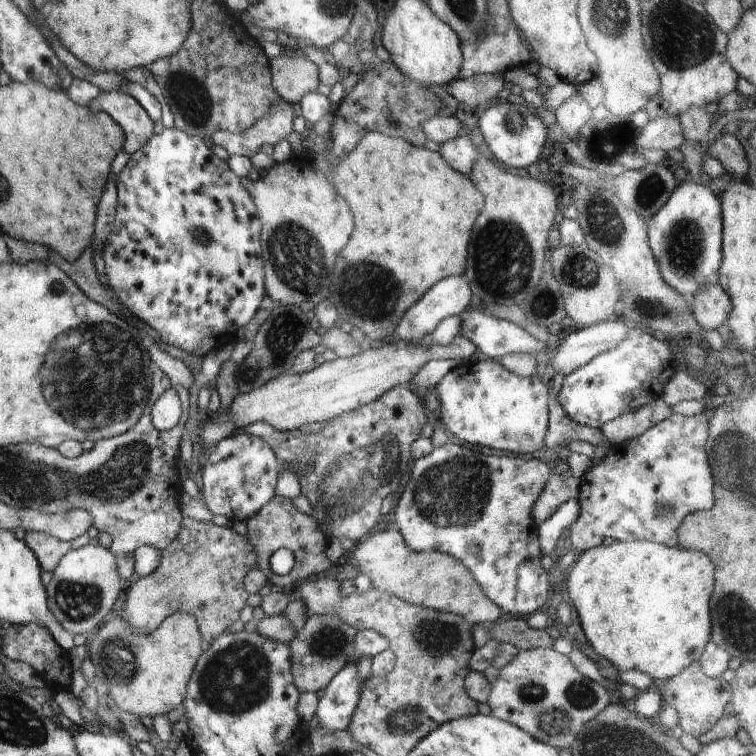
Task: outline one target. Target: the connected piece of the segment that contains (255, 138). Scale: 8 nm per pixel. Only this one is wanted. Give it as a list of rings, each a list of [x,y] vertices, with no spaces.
[[[277,101],[268,116],[256,121],[248,130],[239,133],[216,131],[211,134],[214,145],[222,146],[230,155],[252,158],[263,144],[278,144],[294,134],[292,106],[286,101]]]

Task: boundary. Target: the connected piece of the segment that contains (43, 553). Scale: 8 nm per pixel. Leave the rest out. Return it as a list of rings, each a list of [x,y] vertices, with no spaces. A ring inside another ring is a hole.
[[[28,531],[25,534],[28,548],[35,552],[35,556],[43,565],[45,571],[54,572],[62,562],[62,558],[71,549],[68,541],[61,541],[55,536],[50,536],[38,531]]]

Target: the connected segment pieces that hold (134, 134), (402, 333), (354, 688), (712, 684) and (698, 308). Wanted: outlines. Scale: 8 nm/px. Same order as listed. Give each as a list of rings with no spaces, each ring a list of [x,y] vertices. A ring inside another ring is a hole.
[[[112,89],[102,91],[89,104],[96,112],[107,112],[125,132],[123,150],[132,154],[142,148],[154,135],[154,122],[142,105],[128,93]]]
[[[450,276],[440,280],[438,284],[434,284],[424,296],[420,297],[418,302],[415,302],[400,319],[396,327],[396,334],[400,336],[400,341],[420,341],[426,340],[434,332],[441,320],[446,317],[460,316],[470,304],[475,301],[471,294],[471,288],[460,278],[460,276]]]
[[[350,663],[340,669],[318,701],[315,714],[320,720],[320,727],[345,730],[360,700],[363,684],[364,681],[358,675],[357,663]]]
[[[699,661],[689,664],[680,674],[669,678],[660,692],[663,704],[677,710],[683,734],[696,738],[708,732],[726,714],[724,708],[731,700],[730,684],[721,677],[704,674]]]
[[[702,284],[689,303],[698,324],[706,331],[718,330],[726,324],[732,310],[731,298],[718,284]]]

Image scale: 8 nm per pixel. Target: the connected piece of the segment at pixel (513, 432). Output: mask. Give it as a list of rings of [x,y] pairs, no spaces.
[[[484,358],[480,362],[457,364],[436,387],[440,396],[440,416],[442,416],[439,424],[444,426],[451,439],[458,438],[466,444],[480,444],[516,454],[532,454],[543,446],[549,423],[548,378],[541,378],[537,374],[531,377],[518,376],[506,370],[499,361]]]

